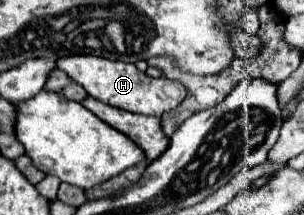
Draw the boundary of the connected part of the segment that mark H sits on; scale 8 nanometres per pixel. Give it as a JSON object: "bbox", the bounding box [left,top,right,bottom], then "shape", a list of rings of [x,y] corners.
{"bbox":[57,55,185,117],"shape":[[[73,55],[73,57],[59,59],[57,67],[65,71],[73,81],[83,85],[83,89],[97,101],[129,113],[161,117],[163,113],[175,109],[185,97],[185,87],[181,83],[171,81],[167,77],[153,79],[149,75],[143,75],[135,65],[123,63],[123,61],[109,61],[95,55]]]}

